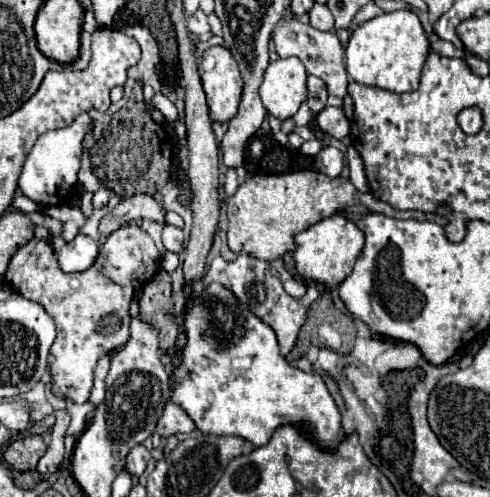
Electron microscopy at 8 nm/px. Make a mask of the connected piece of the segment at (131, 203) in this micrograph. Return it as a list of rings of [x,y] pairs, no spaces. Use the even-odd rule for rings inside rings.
[[[134,194],[130,198],[120,200],[120,204],[100,220],[98,230],[100,230],[100,236],[110,236],[110,232],[140,218],[148,218],[164,224],[164,214],[166,214],[164,206],[158,204],[152,196]]]

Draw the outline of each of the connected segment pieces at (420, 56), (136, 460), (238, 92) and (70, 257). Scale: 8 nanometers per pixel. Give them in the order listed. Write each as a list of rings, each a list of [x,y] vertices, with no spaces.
[[[410,10],[388,12],[360,24],[352,32],[346,46],[346,72],[358,84],[378,86],[394,94],[406,94],[418,88],[428,52],[430,44],[418,16]]]
[[[142,444],[134,446],[130,450],[130,454],[126,456],[126,468],[128,468],[128,472],[140,476],[146,470],[146,464],[150,462],[150,458],[152,458],[152,454],[150,454],[150,450],[146,446],[142,446]]]
[[[210,46],[198,64],[202,86],[208,96],[214,122],[228,122],[236,116],[242,98],[242,76],[238,62],[224,46]]]
[[[78,234],[72,242],[66,242],[58,252],[58,266],[62,272],[84,272],[98,256],[98,242]]]

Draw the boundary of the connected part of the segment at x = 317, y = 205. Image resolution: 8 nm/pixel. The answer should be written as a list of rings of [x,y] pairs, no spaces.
[[[298,170],[290,174],[254,174],[250,176],[238,192],[226,200],[228,204],[228,246],[232,252],[248,252],[254,258],[272,262],[276,258],[282,258],[286,252],[292,252],[296,248],[294,236],[302,230],[310,228],[312,224],[334,216],[336,212],[342,214],[352,204],[362,204],[374,212],[382,212],[390,218],[414,218],[414,220],[426,220],[428,214],[416,212],[416,210],[396,210],[386,202],[374,200],[368,192],[358,192],[354,184],[348,178],[328,178],[322,172],[314,170]]]

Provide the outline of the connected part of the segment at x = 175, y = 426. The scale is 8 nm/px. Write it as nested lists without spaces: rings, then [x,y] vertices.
[[[168,402],[164,408],[164,414],[160,416],[158,424],[156,424],[156,432],[164,438],[172,436],[172,434],[180,434],[180,432],[192,432],[196,426],[190,420],[190,416],[176,404]]]

